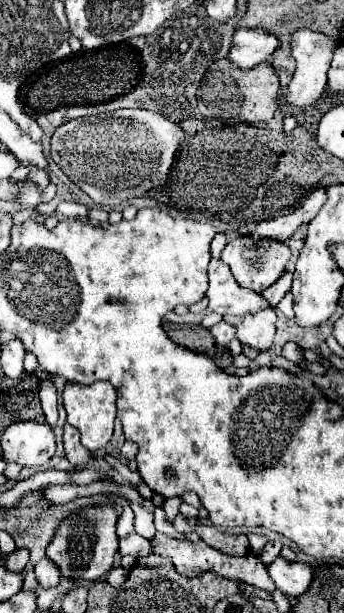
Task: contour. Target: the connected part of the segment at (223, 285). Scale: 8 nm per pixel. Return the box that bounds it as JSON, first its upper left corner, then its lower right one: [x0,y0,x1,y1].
[207,258,267,316]

